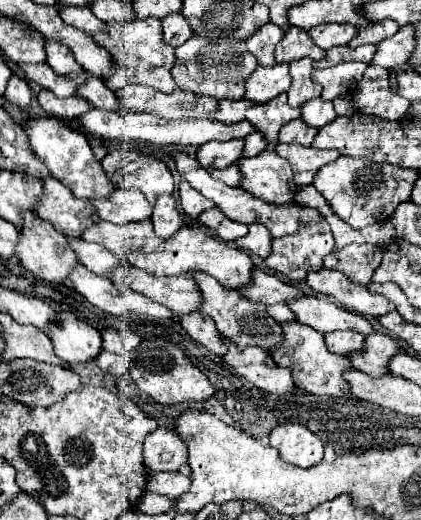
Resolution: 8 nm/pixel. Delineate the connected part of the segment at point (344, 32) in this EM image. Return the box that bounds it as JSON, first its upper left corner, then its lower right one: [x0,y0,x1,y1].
[308,24,358,50]

